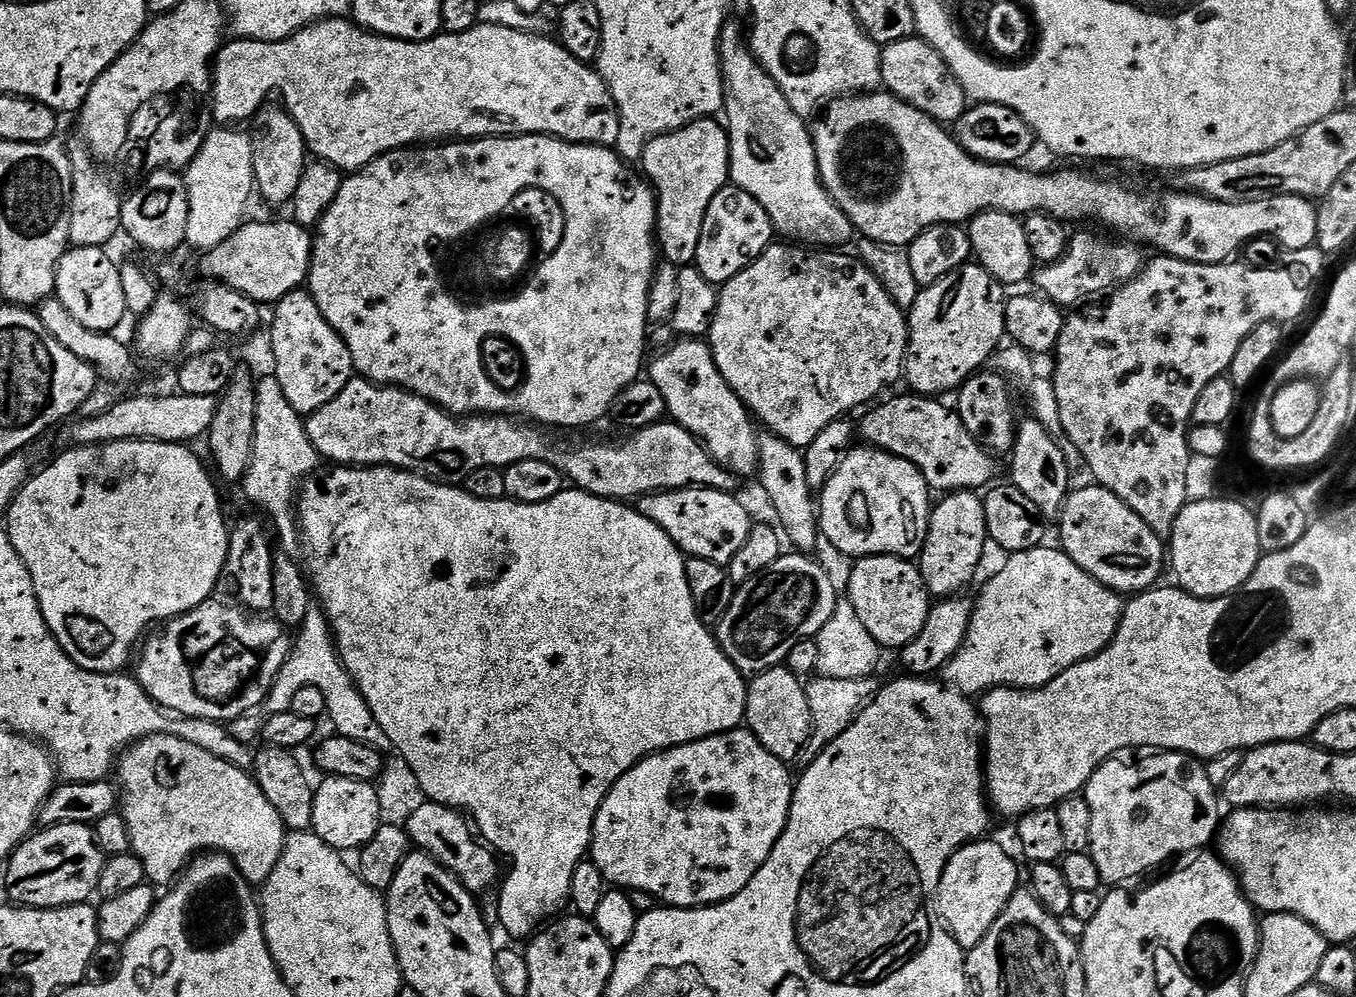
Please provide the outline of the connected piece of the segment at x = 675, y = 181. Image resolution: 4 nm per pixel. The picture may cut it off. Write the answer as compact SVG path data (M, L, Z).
M719 119L696 120L685 128L662 134L654 138L643 154L648 160L648 176L651 187L656 193L656 238L663 259L677 268L695 265L698 254L698 238L702 238L702 222L704 212L710 206L714 194L722 190L730 180L728 166L728 133Z

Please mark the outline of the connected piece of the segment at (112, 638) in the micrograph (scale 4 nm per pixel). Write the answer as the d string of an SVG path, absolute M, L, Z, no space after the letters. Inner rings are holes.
M127 440L109 444L72 446L69 449L69 452L62 453L49 468L44 468L41 472L39 469L20 489L8 508L6 531L10 542L14 542L14 550L18 550L22 562L26 562L26 570L30 570L30 578L34 582L34 590L42 614L46 618L49 630L52 631L65 654L75 664L91 672L120 674L127 669L124 667L127 666L128 659L130 664L134 649L141 643L142 637L149 629L161 622L175 620L177 616L185 616L190 610L213 599L228 557L230 524L224 521L224 508L220 505L220 492L216 489L217 481L213 473L211 471L208 473L204 469L203 462L191 452L191 447L183 444L163 444L153 440Z

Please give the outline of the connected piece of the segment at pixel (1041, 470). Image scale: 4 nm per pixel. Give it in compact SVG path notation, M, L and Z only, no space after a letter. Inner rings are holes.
M1029 418L1021 419L1016 430L1016 440L1012 444L1010 459L1012 459L1012 476L1010 483L1018 486L1034 506L1046 518L1056 518L1060 509L1064 507L1070 491L1068 485L1068 468L1070 462L1064 457L1061 441L1051 436L1047 426L1041 420Z

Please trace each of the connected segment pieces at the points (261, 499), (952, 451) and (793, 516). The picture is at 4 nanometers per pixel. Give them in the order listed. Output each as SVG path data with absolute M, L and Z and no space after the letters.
M268 374L268 377L266 377L264 381L261 379L259 383L257 383L256 401L258 402L258 414L256 415L256 433L254 434L254 454L252 455L252 464L249 466L248 473L245 474L242 481L242 487L244 487L244 492L246 495L248 495L248 500L250 503L257 504L262 511L269 512L269 514L272 515L273 521L271 520L271 523L274 525L274 528L274 523L276 523L276 528L278 531L280 531L280 540L282 543L284 543L281 544L283 551L292 554L295 553L294 550L296 548L296 544L298 548L298 508L294 503L298 496L298 485L305 478L311 477L313 473L317 471L315 468L318 467L319 464L322 464L322 457L318 455L316 452L316 447L310 442L310 438L306 434L306 430L304 429L305 417L298 415L298 413L294 410L294 406L290 406L290 402L286 400L286 393L284 393L282 390L282 386L278 386L275 375Z
M907 395L896 396L885 404L877 403L868 410L873 412L865 411L864 421L858 424L859 439L861 436L865 445L913 464L923 474L929 489L936 491L937 488L937 493L987 489L997 479L996 464L991 460L989 449L966 430L959 412L949 405L948 409L936 398Z
M764 432L759 435L759 466L757 468L758 482L764 490L770 495L774 508L778 512L779 529L782 531L783 537L795 546L793 548L802 554L810 554L814 552L814 548L820 543L819 531L819 515L813 489L806 482L806 466L803 451L793 447L784 439L769 432Z

